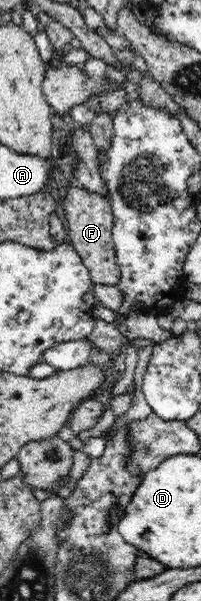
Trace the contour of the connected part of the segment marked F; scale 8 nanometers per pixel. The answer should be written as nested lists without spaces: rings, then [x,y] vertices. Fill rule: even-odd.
[[[77,186],[69,190],[64,202],[64,212],[68,222],[67,240],[89,270],[93,284],[117,286],[121,270],[116,263],[116,248],[113,241],[114,215],[109,199]]]

